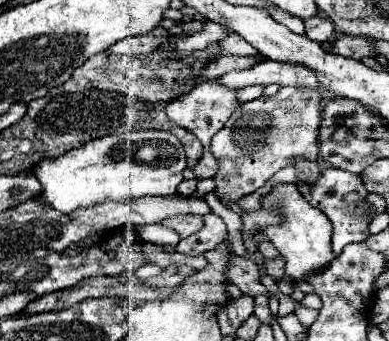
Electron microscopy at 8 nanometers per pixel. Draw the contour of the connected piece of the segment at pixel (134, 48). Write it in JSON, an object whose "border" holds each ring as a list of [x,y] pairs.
{"border":[[[157,26],[155,30],[147,32],[147,34],[141,34],[141,36],[131,36],[131,38],[125,38],[125,40],[119,40],[117,44],[113,44],[111,48],[107,48],[107,52],[115,52],[115,54],[131,54],[131,56],[145,56],[149,52],[153,52],[161,42],[163,38],[167,38],[169,32],[163,30],[161,26]]]}

